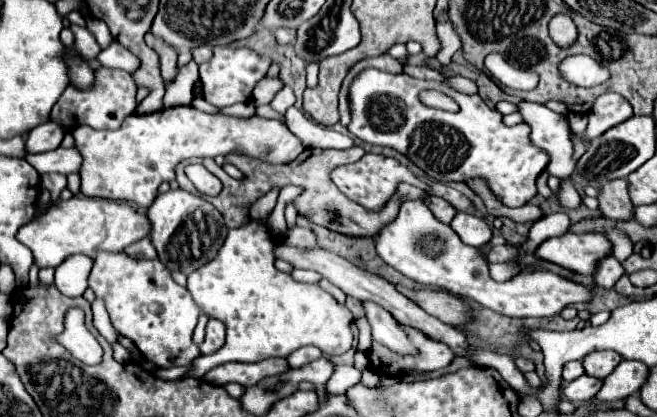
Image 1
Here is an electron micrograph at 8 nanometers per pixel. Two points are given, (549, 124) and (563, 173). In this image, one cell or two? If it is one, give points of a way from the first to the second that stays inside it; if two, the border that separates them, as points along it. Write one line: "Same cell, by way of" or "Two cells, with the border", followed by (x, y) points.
Same cell, by way of (560, 139)

